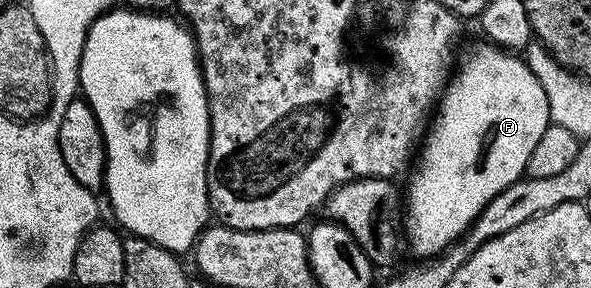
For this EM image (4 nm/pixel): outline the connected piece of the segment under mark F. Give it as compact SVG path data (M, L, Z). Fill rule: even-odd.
M491 43L483 44L465 59L460 70L459 67L455 70L454 76L439 94L438 112L431 118L426 140L418 149L420 169L411 170L402 229L407 237L407 248L409 245L418 256L424 257L420 259L439 257L467 233L494 195L525 176L534 146L550 124L546 92L526 61L507 49Z

